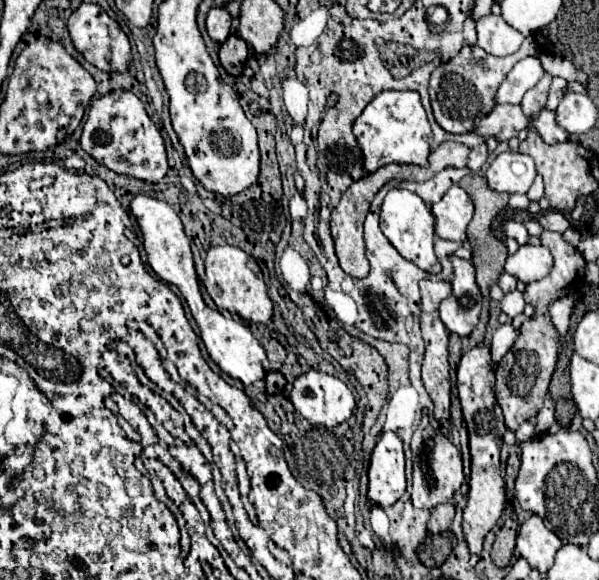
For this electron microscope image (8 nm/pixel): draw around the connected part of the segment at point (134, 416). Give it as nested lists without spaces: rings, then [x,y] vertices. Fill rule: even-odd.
[[[114,392],[112,397],[119,408],[119,413],[140,434],[141,445],[145,447],[145,445],[152,443],[150,440],[158,441],[155,435],[156,432],[148,423],[146,416],[140,408],[135,403],[132,403],[132,401],[120,405],[120,395],[117,394],[119,393]],[[150,435],[154,435],[155,437],[153,436],[151,439]]]

